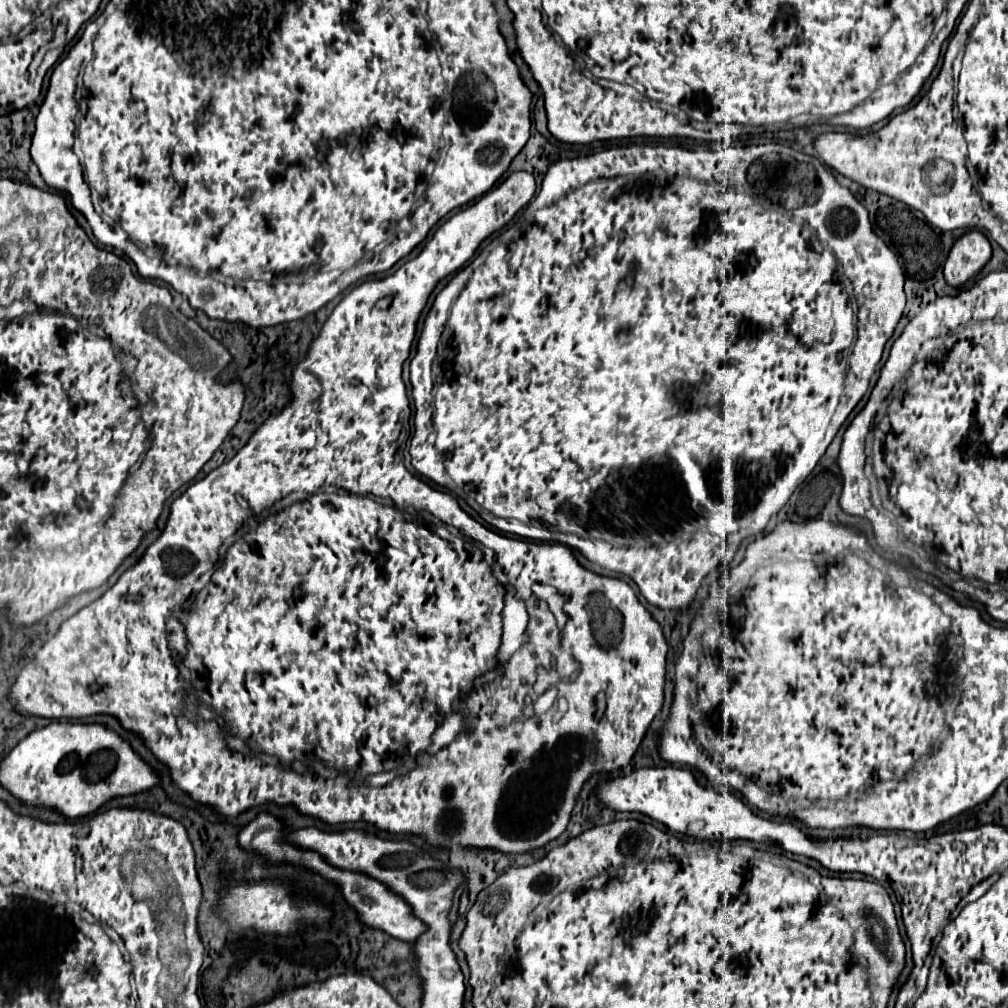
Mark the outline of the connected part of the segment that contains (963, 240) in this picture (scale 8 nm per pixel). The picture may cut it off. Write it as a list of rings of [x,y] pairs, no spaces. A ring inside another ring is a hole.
[[[969,231],[961,235],[945,261],[945,281],[953,287],[963,285],[967,279],[975,277],[983,265],[991,259],[991,245],[981,231]]]

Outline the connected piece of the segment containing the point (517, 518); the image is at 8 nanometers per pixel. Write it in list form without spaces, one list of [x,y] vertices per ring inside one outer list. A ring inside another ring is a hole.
[[[637,145],[637,153],[593,153],[587,157],[557,161],[547,169],[537,199],[525,209],[521,219],[517,219],[515,225],[511,229],[507,229],[505,233],[501,233],[497,239],[487,249],[483,249],[471,265],[459,270],[446,287],[439,291],[439,295],[433,301],[433,307],[429,309],[429,313],[423,321],[421,337],[417,341],[417,355],[411,359],[411,385],[413,385],[413,401],[415,401],[415,435],[413,435],[411,447],[409,447],[411,465],[415,467],[417,473],[429,477],[431,481],[439,483],[441,487],[447,487],[449,491],[457,493],[459,497],[463,495],[469,501],[473,499],[479,507],[483,507],[483,511],[481,511],[483,519],[487,523],[491,523],[493,527],[497,527],[499,531],[515,533],[515,535],[532,541],[563,543],[567,547],[579,549],[591,562],[594,573],[624,581],[629,579],[637,583],[641,595],[647,599],[649,605],[655,605],[659,609],[677,609],[677,611],[687,609],[691,605],[691,601],[697,597],[697,593],[701,589],[701,581],[719,565],[729,565],[733,561],[741,541],[749,535],[761,533],[765,529],[765,525],[769,523],[771,515],[775,515],[789,501],[793,491],[815,469],[817,461],[821,459],[821,455],[829,447],[831,439],[835,437],[835,433],[839,431],[843,421],[849,417],[849,413],[855,409],[855,405],[867,393],[867,387],[869,387],[869,381],[875,373],[875,367],[881,361],[883,347],[885,347],[887,339],[893,335],[893,329],[903,315],[903,307],[905,307],[903,265],[899,263],[893,249],[877,233],[873,233],[873,225],[869,221],[867,209],[851,195],[851,191],[847,187],[841,187],[837,183],[837,179],[833,177],[833,173],[829,173],[817,157],[797,153],[797,151],[783,147],[783,145],[757,145],[757,147],[741,147],[741,151],[739,149],[725,149],[725,151],[703,151],[703,153],[685,151],[679,147]],[[431,433],[437,433],[435,441],[431,441]]]

